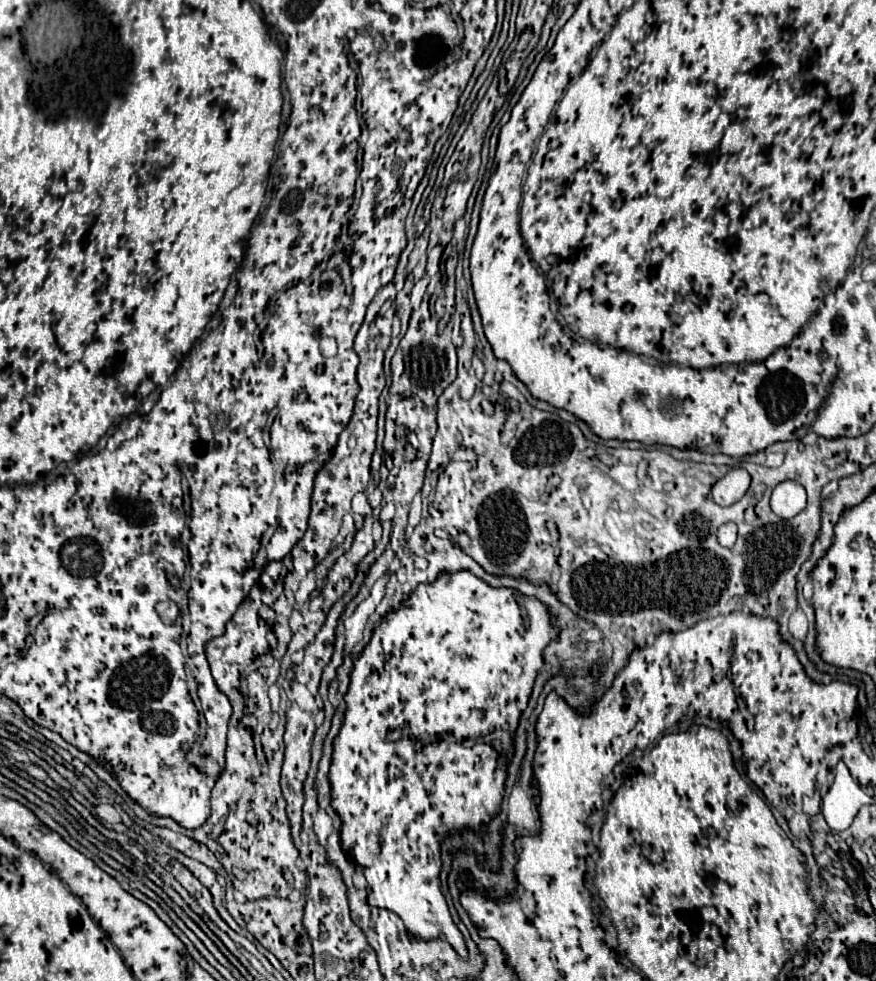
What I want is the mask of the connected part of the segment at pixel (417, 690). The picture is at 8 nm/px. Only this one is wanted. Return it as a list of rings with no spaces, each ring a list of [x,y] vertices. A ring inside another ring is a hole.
[[[461,570],[459,574],[441,574],[431,586],[417,586],[415,594],[411,594],[411,598],[407,602],[403,602],[403,606],[395,612],[391,612],[379,628],[375,628],[373,638],[369,642],[369,646],[363,650],[363,654],[359,656],[359,660],[355,662],[355,670],[351,674],[351,690],[347,694],[347,722],[343,726],[343,730],[339,732],[337,740],[335,740],[335,752],[333,752],[333,764],[331,764],[331,796],[333,796],[333,808],[337,810],[337,814],[343,820],[343,828],[341,828],[341,842],[347,848],[347,852],[355,858],[355,862],[363,868],[367,884],[369,884],[369,904],[371,906],[379,906],[379,908],[387,908],[393,910],[395,914],[399,914],[399,918],[403,920],[403,924],[407,926],[407,930],[411,930],[411,934],[415,934],[417,938],[423,940],[431,940],[431,938],[439,938],[441,934],[447,938],[447,942],[457,950],[459,956],[467,956],[467,946],[463,942],[463,936],[459,932],[459,928],[453,924],[453,918],[449,914],[445,896],[441,894],[441,886],[439,886],[439,872],[441,872],[441,854],[439,854],[439,840],[443,838],[443,834],[451,832],[451,830],[461,830],[463,826],[469,826],[473,830],[483,830],[483,826],[489,822],[489,818],[499,812],[499,804],[503,798],[503,782],[505,782],[505,750],[495,746],[489,738],[489,734],[497,732],[497,720],[505,720],[511,732],[507,732],[509,736],[513,736],[515,732],[515,724],[519,720],[519,714],[525,710],[527,706],[527,698],[531,694],[533,682],[537,672],[543,668],[543,648],[555,640],[559,634],[559,628],[553,626],[551,622],[551,614],[547,614],[547,608],[537,600],[537,598],[529,598],[523,596],[517,590],[509,590],[509,588],[491,588],[485,582],[481,582],[479,578],[475,578],[469,570]],[[495,624],[501,628],[499,632],[491,632],[489,628]],[[401,730],[403,732],[403,740],[387,740],[387,734]]]

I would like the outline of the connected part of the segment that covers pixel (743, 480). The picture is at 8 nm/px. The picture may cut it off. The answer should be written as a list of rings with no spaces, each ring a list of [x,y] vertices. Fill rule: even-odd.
[[[733,468],[725,478],[716,482],[711,490],[711,496],[715,503],[729,506],[743,498],[751,482],[751,476],[745,468]]]

